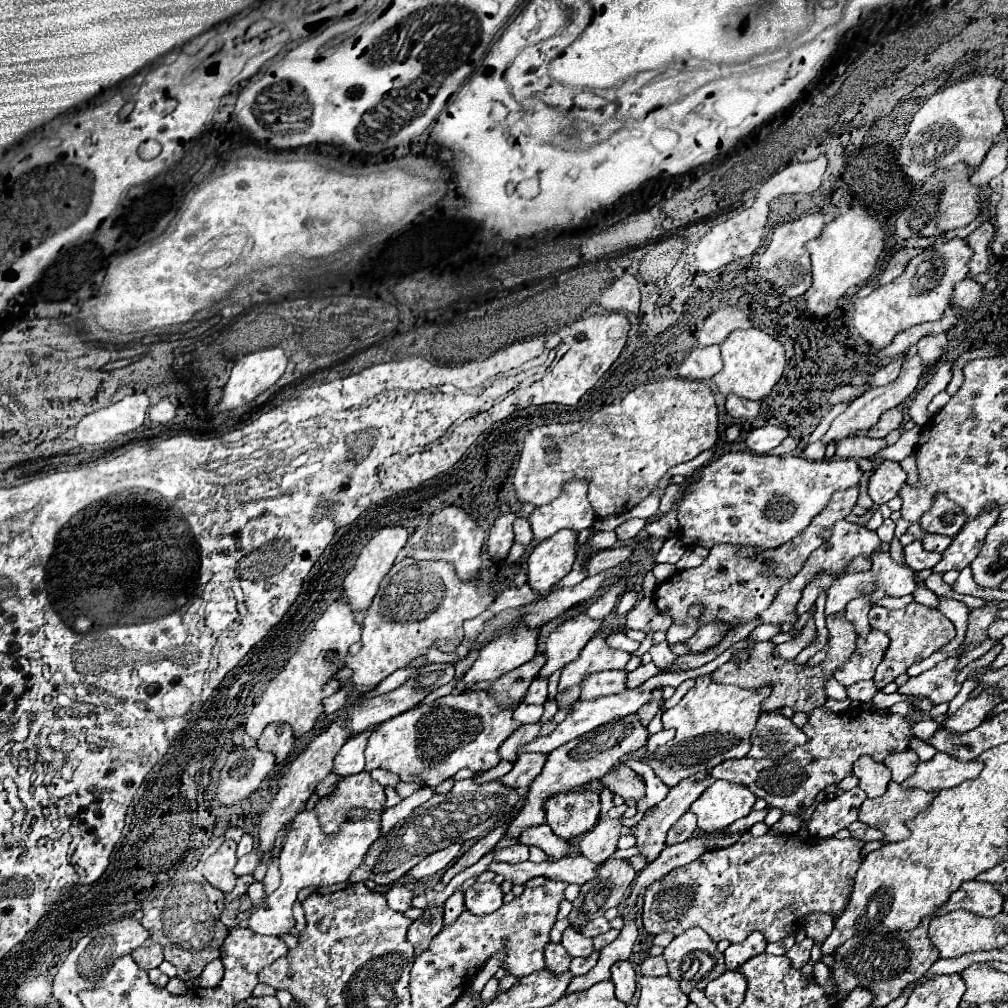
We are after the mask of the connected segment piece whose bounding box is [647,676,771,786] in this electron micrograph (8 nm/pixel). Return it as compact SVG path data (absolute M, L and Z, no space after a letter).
M707 676L697 678L695 686L681 698L681 702L663 712L663 728L675 728L677 734L669 744L657 748L647 764L663 780L663 784L673 786L687 776L721 764L723 760L743 758L751 748L749 734L761 714L759 702L765 700L769 692L769 688L755 692L739 686L715 684Z

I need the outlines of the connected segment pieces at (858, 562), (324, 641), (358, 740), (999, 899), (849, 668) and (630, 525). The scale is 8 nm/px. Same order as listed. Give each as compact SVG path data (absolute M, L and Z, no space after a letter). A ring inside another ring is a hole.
M858 556L853 560L853 562L847 567L847 570L841 575L852 574L857 572L864 572L870 570L872 566L872 561L865 558L864 556Z
M345 600L333 602L319 618L315 628L307 634L299 650L283 666L283 670L269 682L261 700L255 704L247 718L245 732L257 740L267 724L287 722L297 738L307 734L323 714L323 700L339 690L341 682L335 680L335 674L345 666L347 650L351 644L359 642L359 638L361 626L355 622L349 604Z
M373 728L349 738L345 742L345 746L341 748L341 752L335 758L335 766L333 772L340 777L357 774L364 770L365 767L365 740L369 738L369 732L373 732Z
M969 880L961 884L957 892L951 894L949 902L943 908L939 908L939 914L963 908L979 916L997 916L1003 908L1003 898L1005 896L1001 896L1001 892L995 888L993 882Z
M871 630L867 634L867 638L857 638L857 648L855 648L851 660L847 664L843 664L833 674L833 678L837 682L841 682L845 688L853 686L855 682L859 682L863 678L873 678L875 668L883 660L883 652L885 652L887 644L889 644L887 634L875 632L875 630Z
M633 518L633 520L627 520L627 522L623 522L621 526L617 526L615 528L615 534L617 534L617 538L619 540L623 540L623 542L627 542L627 540L633 540L643 528L645 528L645 520L641 520L641 518Z

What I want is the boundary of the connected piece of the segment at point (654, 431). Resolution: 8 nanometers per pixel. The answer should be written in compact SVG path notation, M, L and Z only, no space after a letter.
M663 378L651 384L637 386L621 402L603 406L585 422L575 424L547 424L531 430L523 444L513 484L517 500L521 504L543 506L555 500L563 492L563 484L571 478L587 480L588 499L595 510L597 520L619 516L629 512L653 492L657 492L661 478L669 468L693 460L705 448L711 448L717 440L717 406L709 384L689 382L683 378Z

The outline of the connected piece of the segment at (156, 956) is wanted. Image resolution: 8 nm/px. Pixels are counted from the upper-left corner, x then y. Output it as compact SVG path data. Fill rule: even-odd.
M151 944L151 946L141 946L137 950L131 952L133 960L137 962L137 966L141 970L151 970L157 968L163 962L163 950L159 944Z

